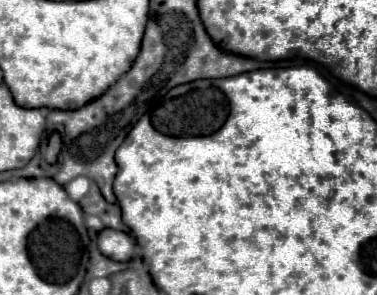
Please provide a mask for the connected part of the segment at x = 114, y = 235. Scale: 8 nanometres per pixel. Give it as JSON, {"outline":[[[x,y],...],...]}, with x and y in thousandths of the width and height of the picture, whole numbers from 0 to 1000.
{"outline":[[[276,773],[260,800],[260,841],[276,868],[313,881],[313,888],[340,888],[355,854],[355,814],[318,780]]]}

